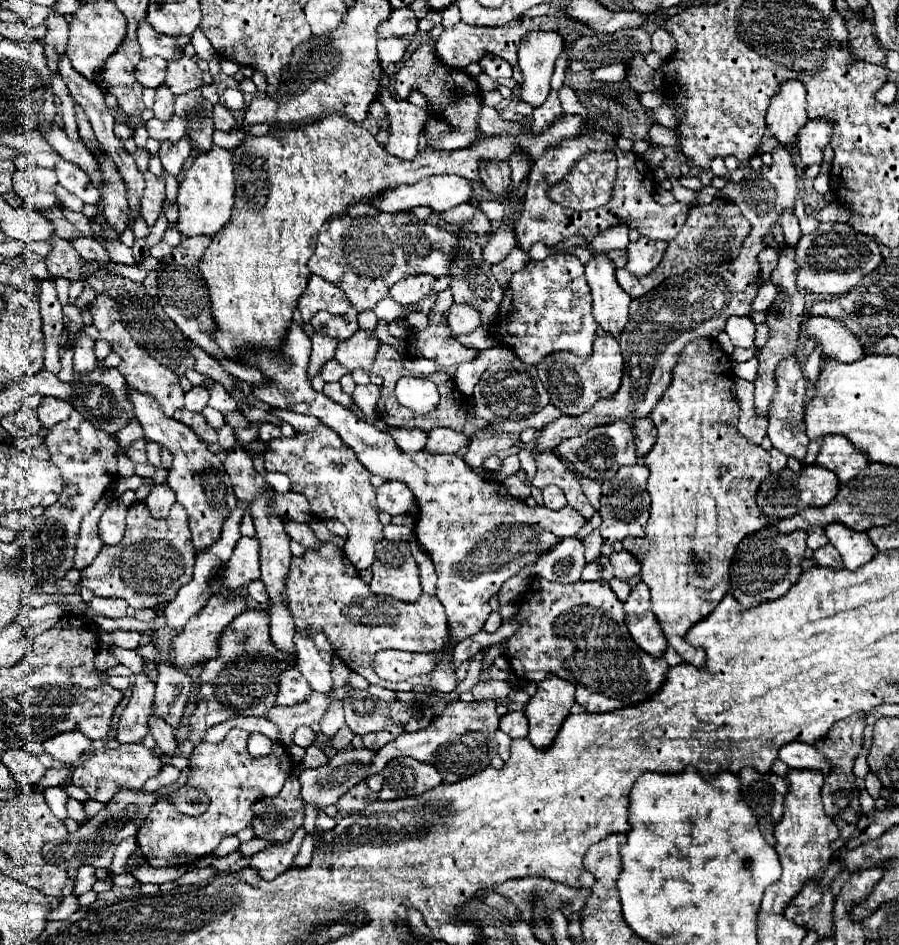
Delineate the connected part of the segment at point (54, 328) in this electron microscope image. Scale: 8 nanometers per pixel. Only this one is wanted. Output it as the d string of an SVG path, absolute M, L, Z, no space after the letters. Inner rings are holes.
M45 278L39 284L39 306L43 318L43 334L45 334L45 368L53 374L61 370L59 364L59 336L63 332L63 312L57 300L53 278Z

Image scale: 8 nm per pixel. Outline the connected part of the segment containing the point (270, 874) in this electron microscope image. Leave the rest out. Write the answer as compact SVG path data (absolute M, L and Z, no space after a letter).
M299 828L295 832L295 838L291 838L291 842L277 844L277 846L269 846L269 848L257 852L251 858L249 866L255 868L263 878L273 880L275 876L279 876L281 872L285 872L287 868L291 868L293 858L299 852L299 846L301 846L301 840L303 838L305 838L305 830Z

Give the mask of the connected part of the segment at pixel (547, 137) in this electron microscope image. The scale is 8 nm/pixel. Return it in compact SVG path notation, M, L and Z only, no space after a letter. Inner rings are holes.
M329 114L321 118L315 124L307 124L301 128L279 128L273 126L269 134L253 140L241 142L237 148L231 150L233 154L233 170L235 170L235 182L237 182L237 194L235 194L235 208L233 216L227 226L223 226L203 252L203 258L199 262L199 270L209 286L211 292L211 312L215 312L215 324L217 334L215 342L219 348L229 354L235 362L243 364L237 356L243 346L253 348L269 348L277 350L287 326L291 324L293 310L297 308L299 294L303 294L307 286L307 278L311 272L307 270L307 260L311 258L315 250L315 238L321 226L337 214L345 212L345 206L351 202L363 202L373 198L375 194L383 192L387 186L399 186L399 184L415 184L425 176L433 174L455 174L461 178L467 178L469 182L479 180L479 160L509 160L515 152L529 152L529 156L535 160L547 150L547 146L557 146L563 138L575 138L581 134L585 126L585 120L581 116L563 114L559 120L553 122L553 126L533 136L529 132L521 132L517 136L493 136L483 138L471 148L463 150L431 150L431 146L425 148L425 152L419 152L415 160L399 160L375 140L375 136L363 128L357 122L351 122L343 114Z

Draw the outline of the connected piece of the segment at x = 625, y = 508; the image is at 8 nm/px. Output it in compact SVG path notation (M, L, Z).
M641 464L621 466L613 480L603 482L603 496L601 496L601 536L605 544L613 544L615 540L625 540L627 536L645 536L645 526L649 520L649 492L647 492L647 478L649 470Z

